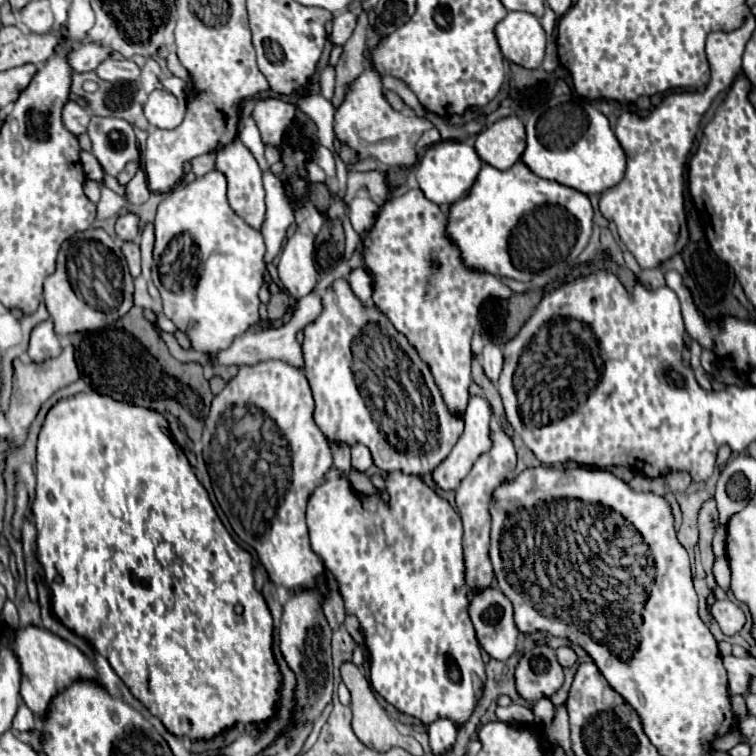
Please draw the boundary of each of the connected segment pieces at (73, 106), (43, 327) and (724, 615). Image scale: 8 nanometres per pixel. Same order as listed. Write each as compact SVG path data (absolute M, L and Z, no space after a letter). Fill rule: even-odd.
M69 101L65 107L63 107L63 123L65 127L75 133L75 135L81 135L87 131L87 125L89 125L89 119L91 115L87 113L87 109L83 109L79 103L75 101Z
M47 319L43 323L39 323L33 333L31 333L31 343L29 343L29 357L35 363L41 363L45 359L57 357L61 353L61 343L59 343L59 335L53 329L53 321Z
M717 601L711 613L725 635L735 635L745 625L745 613L733 601Z

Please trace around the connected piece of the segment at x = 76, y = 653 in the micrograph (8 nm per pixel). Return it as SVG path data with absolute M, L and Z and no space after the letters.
M39 627L19 629L13 641L13 651L23 671L21 697L27 703L27 707L35 713L35 717L39 717L41 721L43 713L47 713L47 705L51 705L51 697L55 697L59 689L67 689L67 685L71 685L71 681L79 681L79 677L95 677L95 681L99 681L99 673L95 671L93 663L77 647L45 629Z

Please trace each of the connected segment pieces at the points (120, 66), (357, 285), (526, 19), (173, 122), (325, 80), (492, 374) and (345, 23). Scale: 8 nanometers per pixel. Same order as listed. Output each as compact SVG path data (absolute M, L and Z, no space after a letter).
M107 59L103 61L95 73L103 79L103 81L139 81L141 77L141 69L131 61L131 59Z
M363 267L351 271L351 275L349 275L349 285L351 285L351 291L353 291L363 303L371 303L371 293L373 293L371 275L369 275Z
M509 11L495 27L503 57L525 69L537 69L545 55L547 35L539 19L525 11Z
M155 89L149 95L143 111L147 121L157 129L175 129L185 117L183 105L175 99L173 93L165 89Z
M325 65L321 71L321 95L331 99L333 95L333 79L335 79L335 65Z
M487 343L485 349L483 349L483 359L481 359L481 363L483 363L485 375L489 377L489 381L497 385L499 373L501 373L501 369L503 369L503 353L501 353L501 349L499 349L497 345L493 345L493 343Z
M349 9L337 13L333 19L333 33L331 33L333 43L343 45L347 41L347 37L351 37L355 25L357 25L357 13L353 13Z

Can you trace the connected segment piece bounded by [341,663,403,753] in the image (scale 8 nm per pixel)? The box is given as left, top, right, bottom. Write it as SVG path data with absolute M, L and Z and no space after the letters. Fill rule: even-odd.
M343 663L341 677L351 691L353 731L359 741L363 741L363 745L367 745L369 749L381 753L399 747L399 737L403 735L397 731L387 711L375 699L375 693L359 667L355 667L353 663Z

